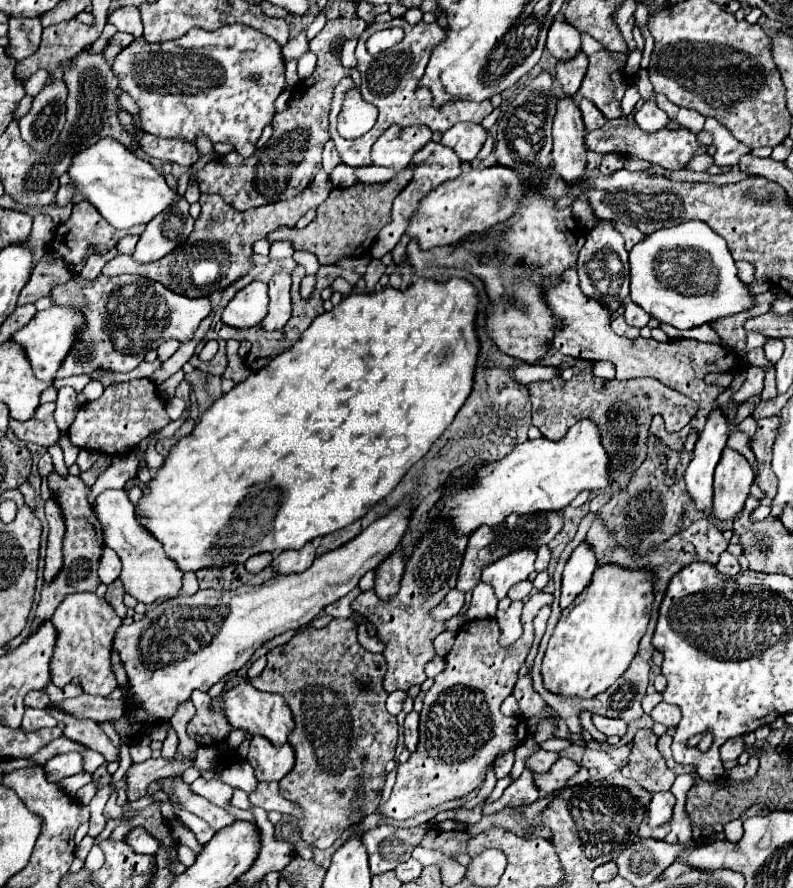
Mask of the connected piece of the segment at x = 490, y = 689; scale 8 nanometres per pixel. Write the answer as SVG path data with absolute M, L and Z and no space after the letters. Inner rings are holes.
M534 593L530 599L526 599L524 609L522 609L522 637L512 643L510 647L502 647L498 643L500 637L500 627L494 617L488 619L478 619L478 621L468 621L460 627L456 635L456 643L446 655L446 669L434 677L434 685L424 697L424 709L420 713L420 743L418 749L410 755L406 763L400 763L398 767L398 777L396 785L392 789L390 799L382 805L380 813L382 817L394 819L394 821L406 821L418 813L424 813L430 807L436 807L444 801L460 799L466 797L470 791L482 785L484 773L490 765L494 765L496 757L512 751L518 747L518 743L526 737L526 725L524 719L508 719L500 713L500 703L508 697L508 691L512 691L516 679L518 679L518 669L522 667L532 641L534 641L534 627L532 619L536 613L552 603L550 593Z

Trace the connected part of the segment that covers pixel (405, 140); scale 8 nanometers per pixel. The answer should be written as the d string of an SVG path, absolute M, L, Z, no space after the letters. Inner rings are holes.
M390 127L372 147L372 161L380 167L390 167L396 171L406 169L414 153L432 141L432 131L428 127Z

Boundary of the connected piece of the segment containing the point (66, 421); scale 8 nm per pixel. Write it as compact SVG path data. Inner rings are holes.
M62 387L58 391L58 399L56 399L56 411L54 411L54 419L58 429L64 433L70 429L70 425L76 419L76 411L78 411L78 401L76 401L76 393L72 387Z

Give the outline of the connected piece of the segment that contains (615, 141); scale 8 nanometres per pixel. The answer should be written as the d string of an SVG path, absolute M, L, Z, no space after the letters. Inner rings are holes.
M620 117L620 119L612 119L612 121L606 121L604 127L600 127L598 131L590 131L586 135L586 147L590 151L596 151L596 153L620 153L620 155L634 155L638 159L644 159L644 161L650 161L650 163L656 163L664 169L684 169L686 163L696 157L696 155L702 155L706 151L706 147L696 139L696 135L692 131L686 131L686 129L662 129L662 131L656 131L656 133L644 133L636 123L630 123L626 121L626 117Z

